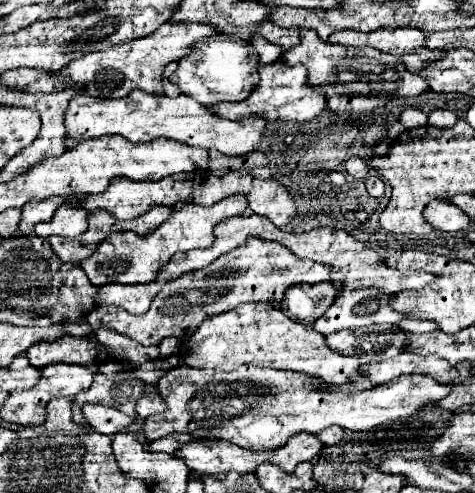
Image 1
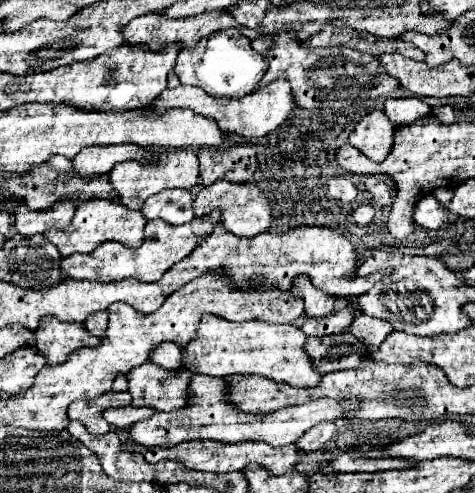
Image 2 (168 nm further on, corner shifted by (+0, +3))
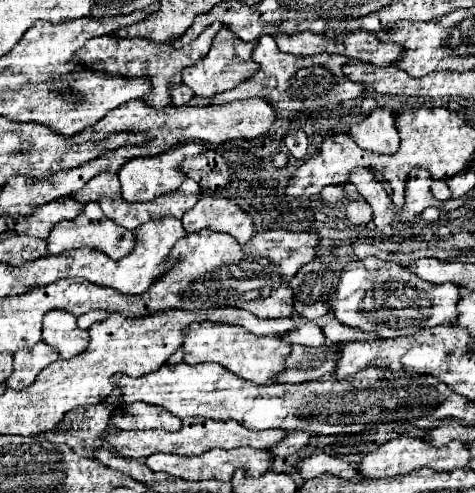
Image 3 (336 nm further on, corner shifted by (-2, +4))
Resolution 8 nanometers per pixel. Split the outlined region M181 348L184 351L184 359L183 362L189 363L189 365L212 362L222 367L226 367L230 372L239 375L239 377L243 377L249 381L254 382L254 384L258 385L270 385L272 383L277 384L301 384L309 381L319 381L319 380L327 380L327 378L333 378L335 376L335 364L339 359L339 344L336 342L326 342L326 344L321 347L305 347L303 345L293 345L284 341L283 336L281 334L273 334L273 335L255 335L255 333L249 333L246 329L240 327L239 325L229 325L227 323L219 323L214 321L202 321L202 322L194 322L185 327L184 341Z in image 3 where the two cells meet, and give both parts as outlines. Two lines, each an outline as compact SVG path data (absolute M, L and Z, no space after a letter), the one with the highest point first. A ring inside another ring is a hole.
M214 321L194 322L185 327L183 362L189 365L212 362L226 367L230 372L239 375L258 385L275 383L275 376L286 370L287 357L290 356L293 344L284 341L281 334L255 335L239 325L229 325Z
M326 342L321 347L293 345L287 357L286 370L275 376L277 384L301 384L327 380L335 376L335 364L339 359L339 344Z

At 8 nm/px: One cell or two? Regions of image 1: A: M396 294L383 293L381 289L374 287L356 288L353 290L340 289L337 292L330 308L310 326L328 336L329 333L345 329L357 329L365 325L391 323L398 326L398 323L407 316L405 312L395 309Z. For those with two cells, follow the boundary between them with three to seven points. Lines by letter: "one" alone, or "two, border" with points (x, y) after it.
A: one

